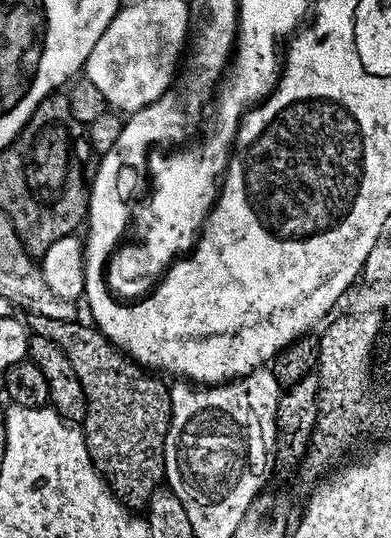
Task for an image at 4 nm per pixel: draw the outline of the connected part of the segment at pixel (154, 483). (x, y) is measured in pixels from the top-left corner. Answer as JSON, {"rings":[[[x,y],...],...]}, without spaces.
{"rings":[[[29,315],[26,323],[35,335],[50,338],[50,342],[54,342],[54,346],[58,346],[58,350],[62,350],[62,354],[70,358],[70,366],[74,366],[74,374],[78,374],[78,382],[82,382],[82,390],[86,394],[86,418],[82,431],[86,450],[90,454],[96,472],[115,496],[122,494],[120,503],[125,508],[143,509],[148,503],[150,494],[154,494],[154,490],[161,487],[164,480],[164,436],[168,433],[172,417],[169,385],[155,380],[160,379],[155,375],[146,374],[145,369],[135,360],[129,360],[120,349],[108,343],[99,328],[92,324],[82,324],[79,319],[59,320],[34,315]]]}

